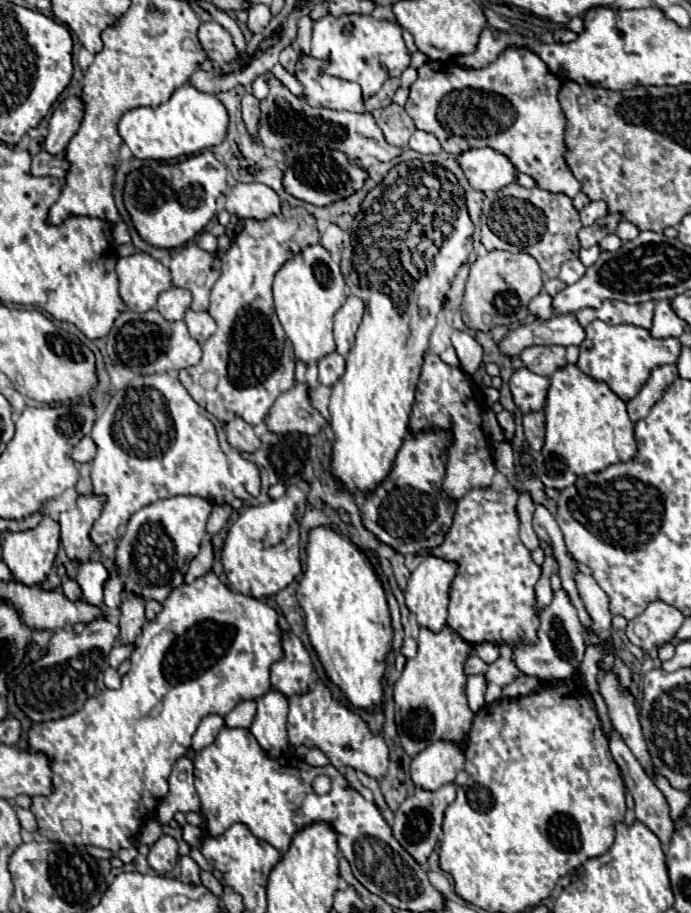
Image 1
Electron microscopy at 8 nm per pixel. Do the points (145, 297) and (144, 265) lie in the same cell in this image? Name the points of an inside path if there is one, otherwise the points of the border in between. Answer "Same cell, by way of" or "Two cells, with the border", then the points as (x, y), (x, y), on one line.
Same cell, by way of (165, 283)

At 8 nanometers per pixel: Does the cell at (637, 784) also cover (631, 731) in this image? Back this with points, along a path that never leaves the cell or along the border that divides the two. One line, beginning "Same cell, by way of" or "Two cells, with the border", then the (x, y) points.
Two cells, with the border (613, 727), (621, 734), (625, 744), (631, 749), (636, 759), (639, 760), (645, 772), (654, 779)

